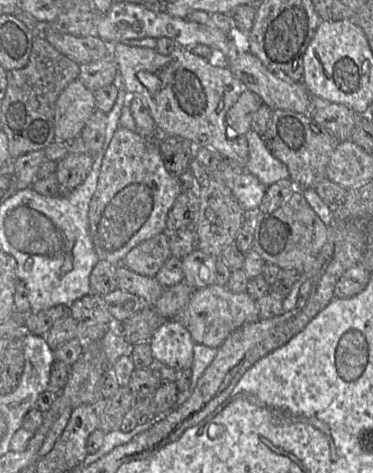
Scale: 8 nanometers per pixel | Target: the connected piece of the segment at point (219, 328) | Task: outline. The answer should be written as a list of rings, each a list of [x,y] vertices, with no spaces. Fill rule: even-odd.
[[[214,283],[203,289],[195,289],[178,319],[189,331],[194,343],[218,349],[234,330],[258,320],[259,316],[257,303],[247,292],[233,293],[225,286]]]

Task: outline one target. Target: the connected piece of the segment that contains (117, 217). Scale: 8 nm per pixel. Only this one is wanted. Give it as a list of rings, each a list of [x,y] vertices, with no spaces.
[[[119,126],[102,160],[97,187],[89,203],[89,231],[99,259],[121,264],[132,248],[165,232],[168,213],[180,193],[178,177],[167,171],[158,144],[136,131]]]

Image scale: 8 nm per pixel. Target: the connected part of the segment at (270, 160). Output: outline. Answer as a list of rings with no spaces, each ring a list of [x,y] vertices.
[[[250,129],[246,132],[249,157],[245,165],[246,171],[258,178],[266,187],[277,181],[289,179],[287,167],[276,159],[266,147],[262,136]]]

